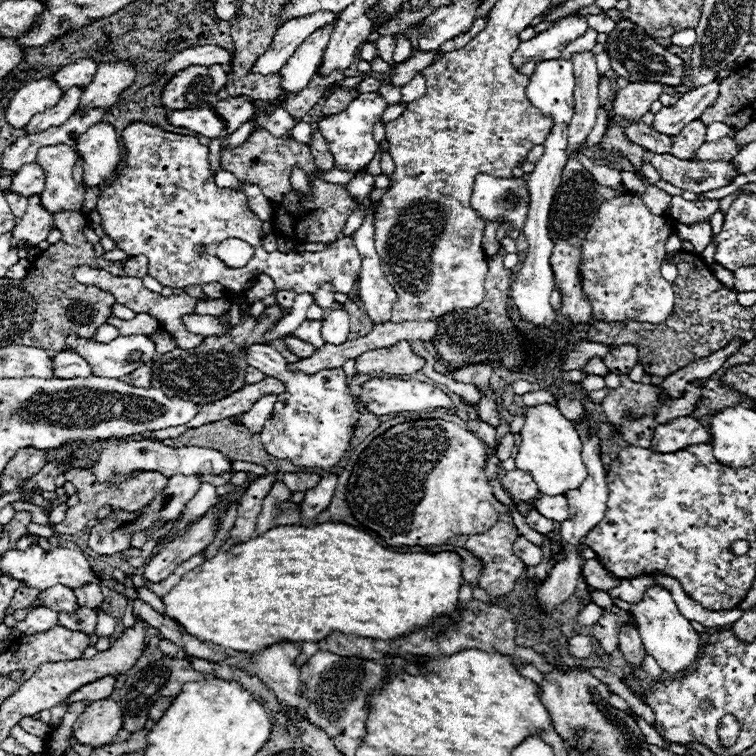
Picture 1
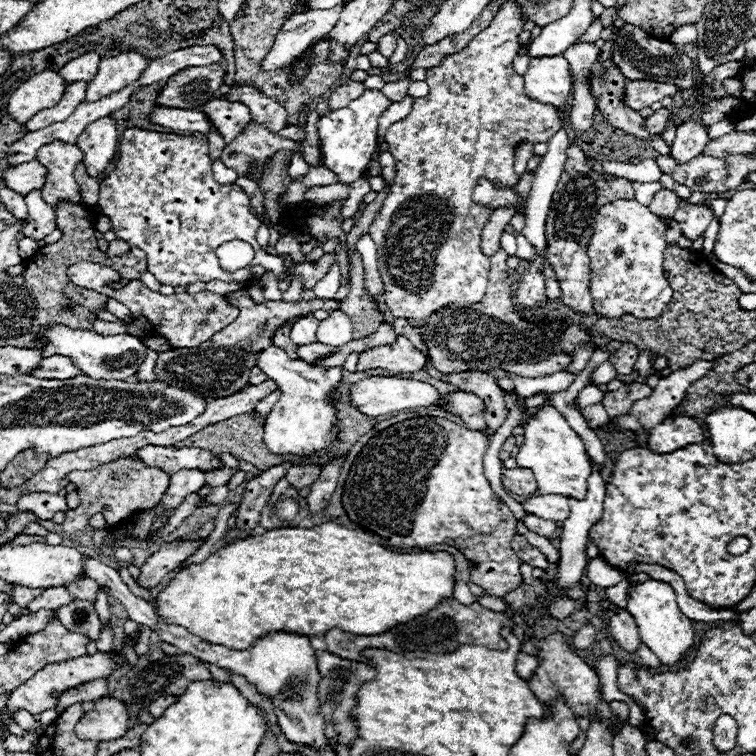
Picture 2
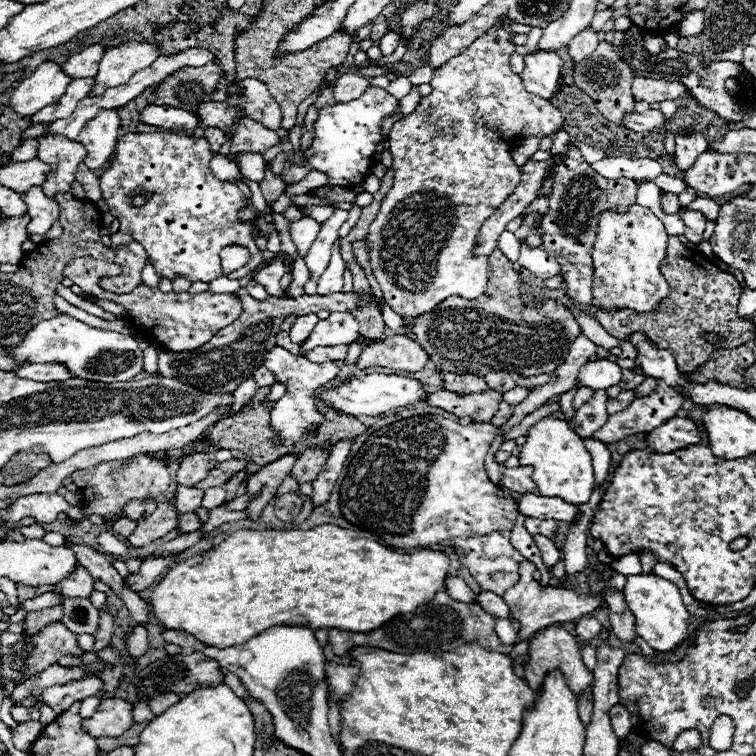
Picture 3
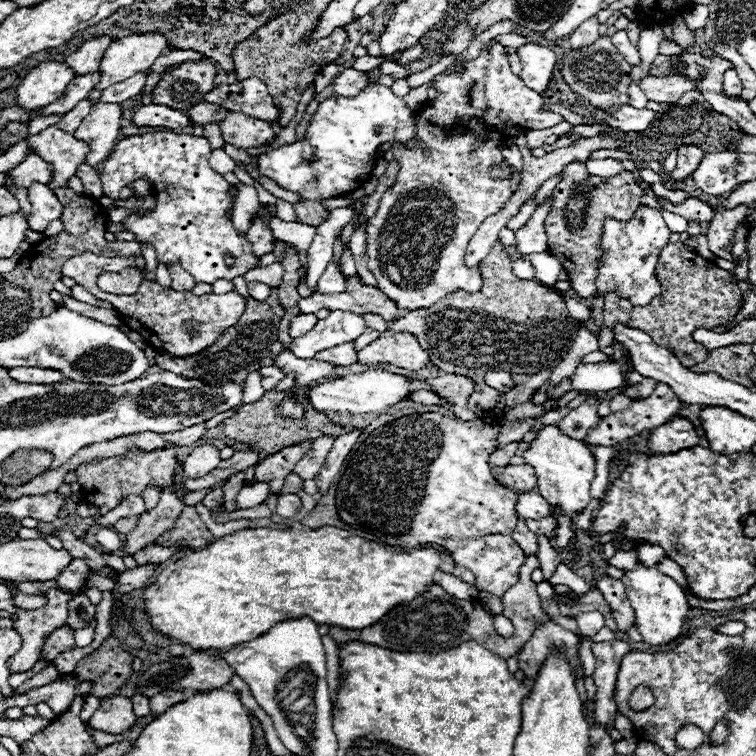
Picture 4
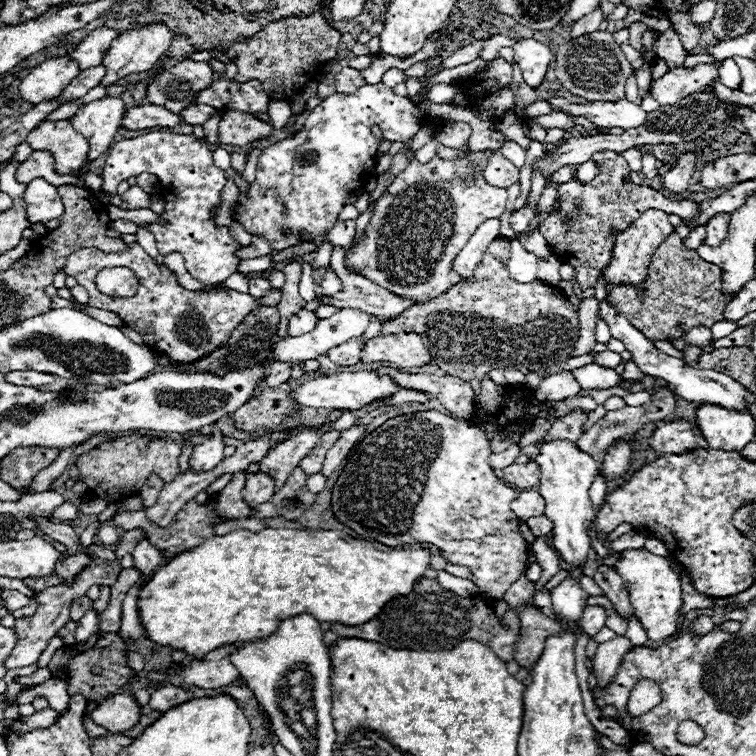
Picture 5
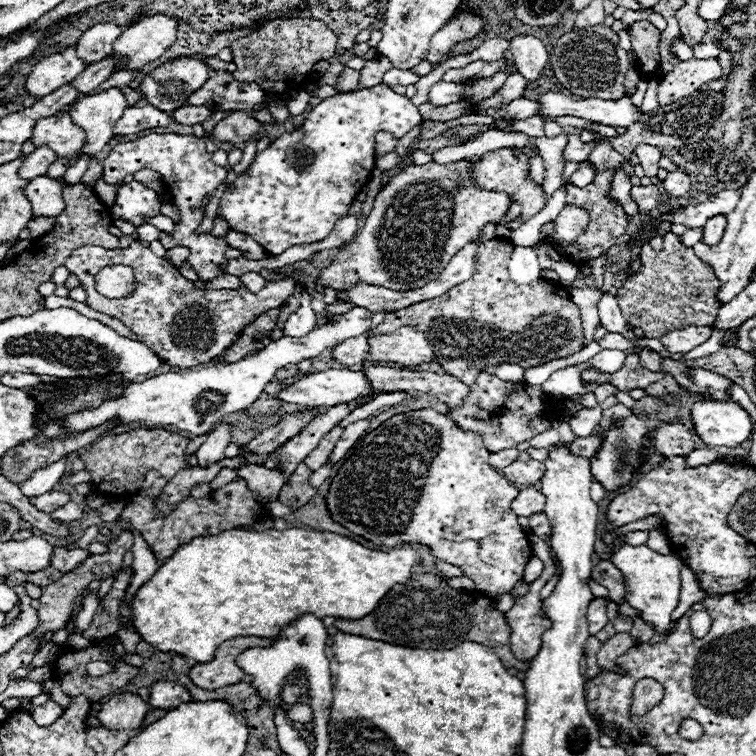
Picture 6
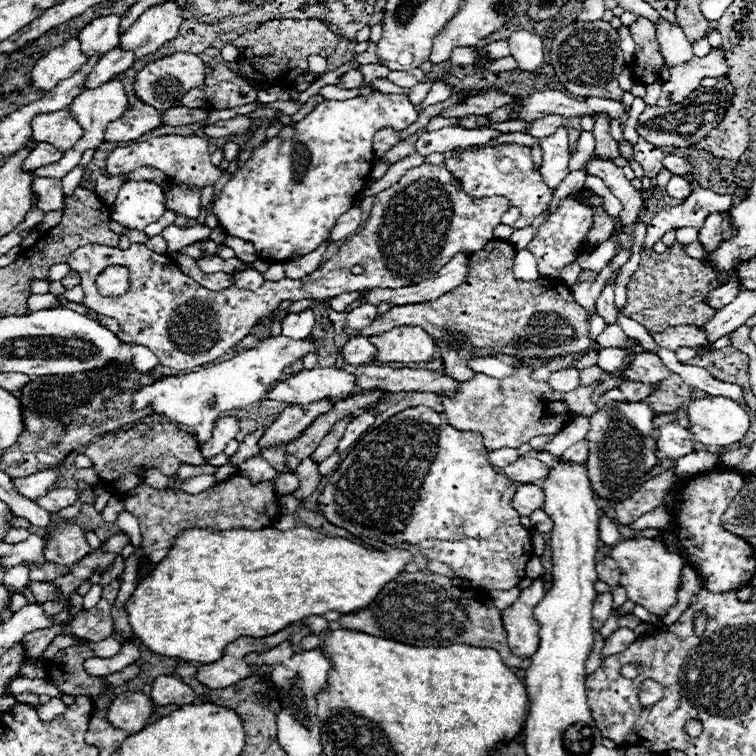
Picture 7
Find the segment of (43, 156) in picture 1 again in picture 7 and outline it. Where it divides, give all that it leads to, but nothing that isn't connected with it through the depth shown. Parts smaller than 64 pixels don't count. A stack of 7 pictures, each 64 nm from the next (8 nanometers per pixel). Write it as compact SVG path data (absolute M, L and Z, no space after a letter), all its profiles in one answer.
M68 108L48 114L38 114L32 120L32 140L54 144L58 150L70 150L82 138L80 124Z

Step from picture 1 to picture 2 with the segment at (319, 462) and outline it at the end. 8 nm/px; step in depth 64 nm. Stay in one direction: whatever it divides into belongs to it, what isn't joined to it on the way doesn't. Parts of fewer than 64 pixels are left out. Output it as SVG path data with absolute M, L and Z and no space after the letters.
M270 346L258 354L258 366L280 386L282 398L276 402L272 412L266 418L264 426L264 442L274 454L296 454L304 458L324 456L330 452L334 442L332 424L334 418L334 404L330 394L336 392L342 380L340 366L314 366L304 362L302 358L288 358L282 348Z

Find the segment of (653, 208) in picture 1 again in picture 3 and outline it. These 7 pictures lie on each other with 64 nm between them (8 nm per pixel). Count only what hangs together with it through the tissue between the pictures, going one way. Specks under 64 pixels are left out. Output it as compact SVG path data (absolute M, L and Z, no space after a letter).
M662 194L660 196L660 200L662 200L662 208L664 208L664 212L670 212L670 214L674 214L674 212L678 212L680 210L680 204L678 204L678 196L676 194Z

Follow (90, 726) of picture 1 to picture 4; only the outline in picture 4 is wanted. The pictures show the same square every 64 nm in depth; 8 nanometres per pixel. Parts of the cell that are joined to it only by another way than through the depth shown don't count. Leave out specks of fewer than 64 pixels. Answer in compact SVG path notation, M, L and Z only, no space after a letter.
M126 696L104 698L98 710L88 720L92 728L108 732L108 734L120 734L128 730L134 722L136 722L136 714L132 708L132 700Z

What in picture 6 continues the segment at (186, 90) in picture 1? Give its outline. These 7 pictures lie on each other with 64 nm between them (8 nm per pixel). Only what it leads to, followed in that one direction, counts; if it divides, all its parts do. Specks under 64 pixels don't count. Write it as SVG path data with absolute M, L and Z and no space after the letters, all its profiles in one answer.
M180 56L148 72L140 82L140 92L148 104L172 112L210 78L208 72L210 68L196 56Z

